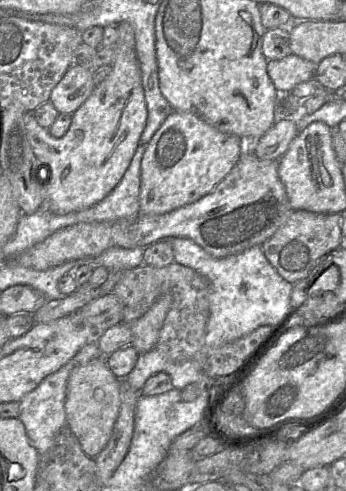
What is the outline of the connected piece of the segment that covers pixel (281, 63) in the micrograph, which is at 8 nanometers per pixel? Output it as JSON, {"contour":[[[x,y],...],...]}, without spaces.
{"contour":[[[290,54],[280,60],[268,60],[267,72],[278,94],[292,92],[293,88],[315,78],[318,64]]]}

